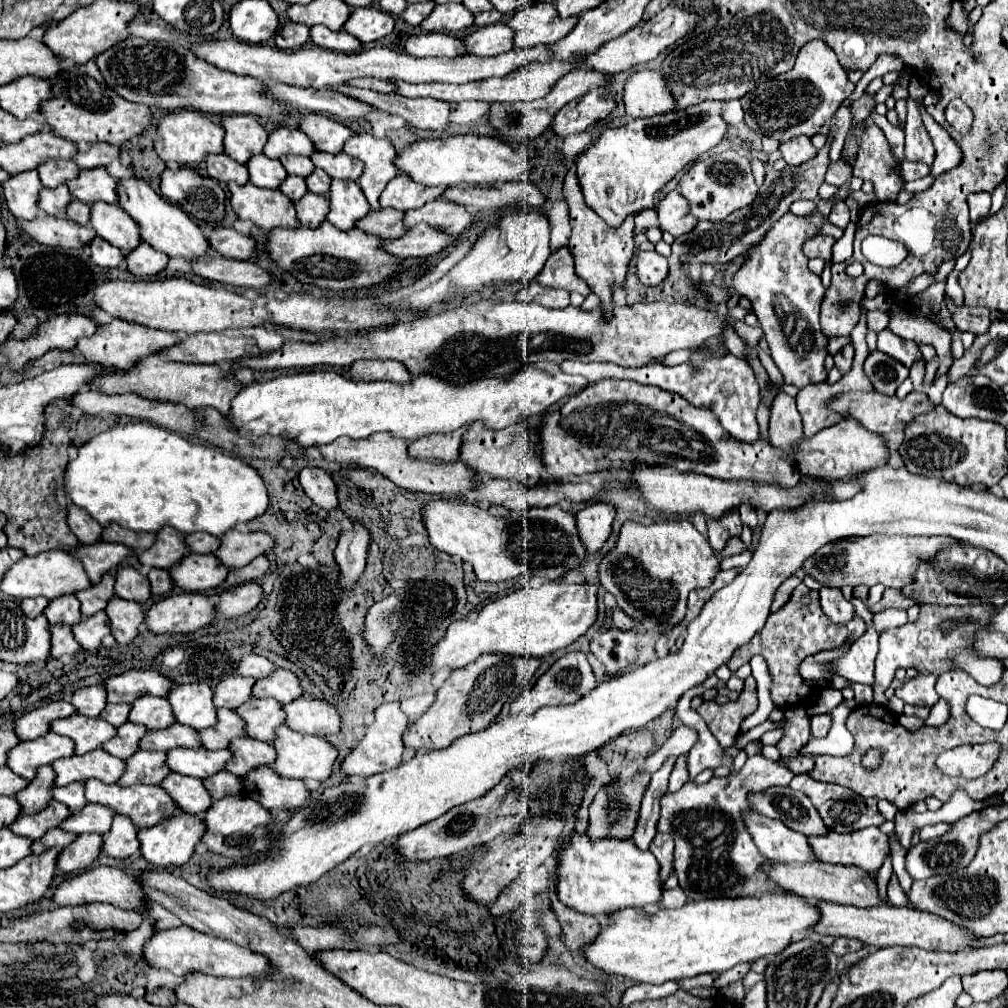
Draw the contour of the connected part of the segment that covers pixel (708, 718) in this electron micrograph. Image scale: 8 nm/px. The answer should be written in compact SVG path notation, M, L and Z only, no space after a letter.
M746 680L738 700L728 704L702 702L702 706L698 708L698 714L704 718L710 732L716 736L716 740L724 748L730 748L734 744L734 738L740 732L740 724L746 716L750 716L756 710L756 706L758 706L756 686L752 680Z

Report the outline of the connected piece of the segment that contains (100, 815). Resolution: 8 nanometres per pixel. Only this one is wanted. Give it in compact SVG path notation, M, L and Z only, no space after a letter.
M86 804L78 814L64 818L60 822L60 828L78 828L78 830L70 830L74 834L82 834L82 832L104 834L112 824L112 816L114 812L110 808L104 808L102 804Z

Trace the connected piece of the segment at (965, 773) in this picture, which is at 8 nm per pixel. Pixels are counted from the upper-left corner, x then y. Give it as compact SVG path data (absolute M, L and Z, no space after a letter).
M996 742L988 744L966 744L944 751L936 759L936 766L948 776L978 778L992 768L1000 746Z

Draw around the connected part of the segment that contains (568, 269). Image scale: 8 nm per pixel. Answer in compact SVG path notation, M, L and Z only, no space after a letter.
M566 246L558 248L548 262L544 264L544 270L534 278L540 286L548 286L548 288L562 288L568 292L578 292L582 296L590 294L588 284L584 284L584 280L580 280L574 274L574 260L572 254L568 252Z

